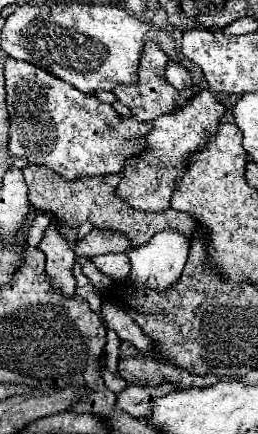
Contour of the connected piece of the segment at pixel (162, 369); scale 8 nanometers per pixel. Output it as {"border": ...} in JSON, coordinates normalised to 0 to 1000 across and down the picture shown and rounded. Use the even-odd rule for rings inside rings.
{"border":[[[484,825],[461,829],[461,862],[492,885],[531,885],[531,889],[616,889],[640,880],[678,885],[694,899],[733,899],[733,894],[810,894],[841,885],[849,876],[888,876],[888,871],[849,871],[849,866],[764,866],[709,857],[702,848],[678,848],[663,834],[624,834],[593,825]]]}

